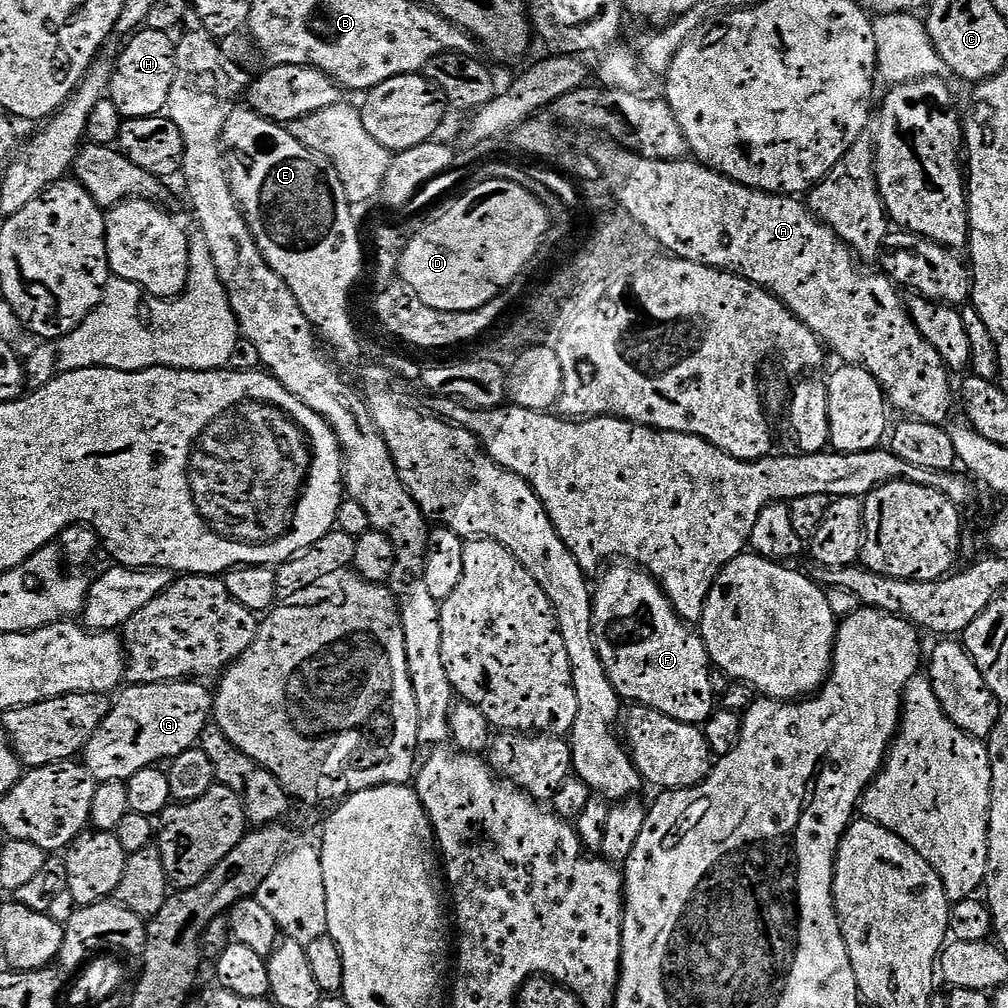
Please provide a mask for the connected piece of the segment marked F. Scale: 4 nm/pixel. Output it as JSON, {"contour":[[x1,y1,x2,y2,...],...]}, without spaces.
{"contour":[[620,566,624,568,612,568,609,567,607,571,608,573,605,574,604,577,600,580,600,585,595,585,594,588,594,599,592,602,592,633,594,634,594,638,596,639,596,649,598,650,598,654,602,658,602,666,606,670,606,674,610,678,610,682,614,686,614,690,620,695,621,701,628,702,628,700,636,700,632,701,635,702,637,705,646,707,646,708,653,708,656,712,661,712,662,714,666,714,670,719,672,720,681,720,684,724,695,724,697,726,703,725,705,721,708,721,711,719,714,713,714,706,712,706,712,703,715,702,716,696,714,693,712,693,712,672,714,673,714,665,712,663,711,657,708,656,708,650,706,646,704,645,704,639,700,636,699,631,689,621,686,621,682,619,680,615,676,612,676,607,672,604,672,599,669,598,666,593,664,592,664,589,660,587,659,582,655,578,652,577,651,574,648,572,645,572,643,568,639,566]]}

